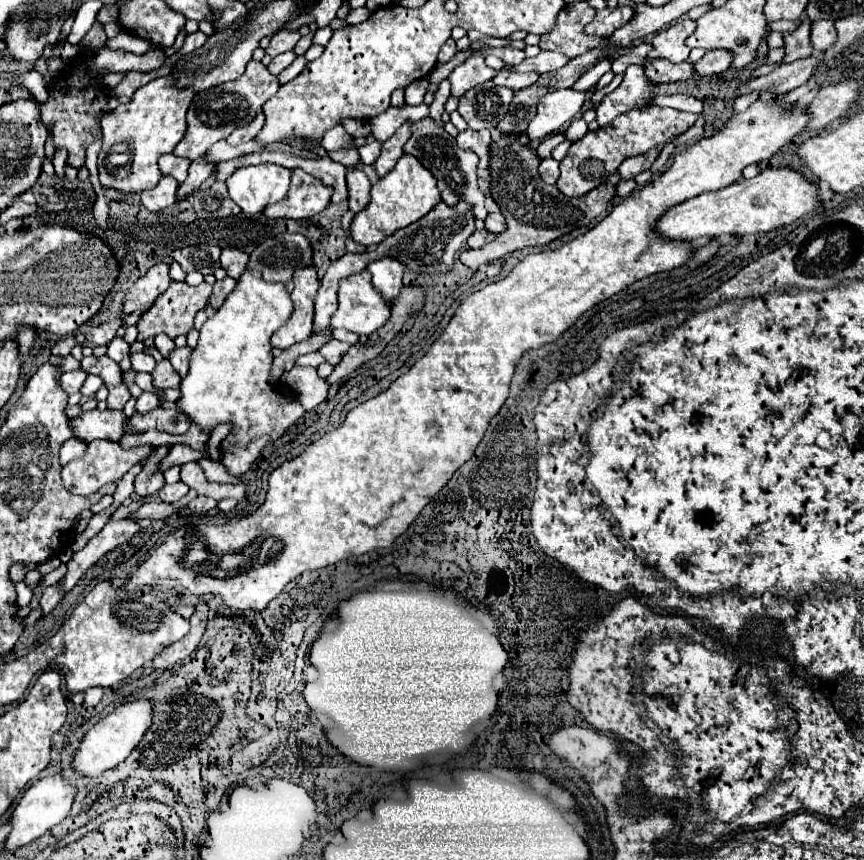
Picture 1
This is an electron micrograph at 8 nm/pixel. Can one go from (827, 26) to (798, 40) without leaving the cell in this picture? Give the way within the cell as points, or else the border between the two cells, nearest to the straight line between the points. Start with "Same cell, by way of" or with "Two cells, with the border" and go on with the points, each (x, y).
Two cells, with the border (812, 22), (810, 42), (812, 48), (814, 49), (814, 53)

